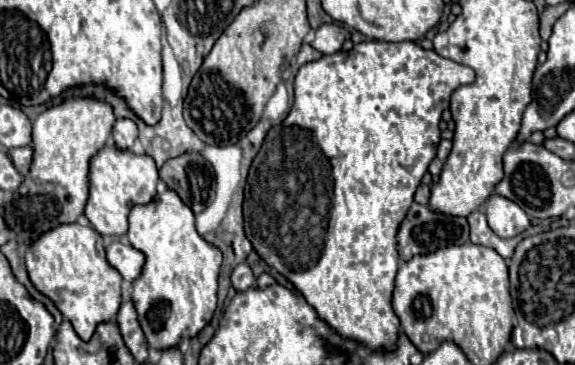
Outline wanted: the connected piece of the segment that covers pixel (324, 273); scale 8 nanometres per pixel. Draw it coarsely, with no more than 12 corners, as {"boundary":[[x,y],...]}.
{"boundary":[[304,63],[244,227],[340,335],[394,349],[396,231],[466,65]]}

